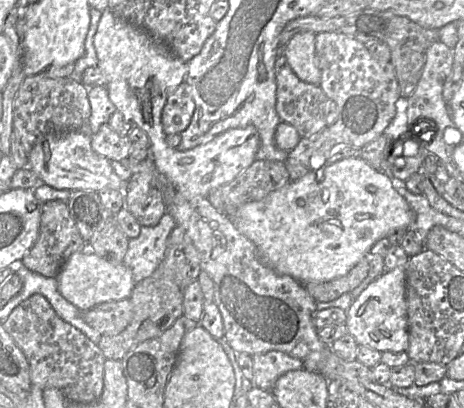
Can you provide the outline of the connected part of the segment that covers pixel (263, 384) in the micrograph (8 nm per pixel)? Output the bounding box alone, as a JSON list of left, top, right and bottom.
[252,351,304,391]

